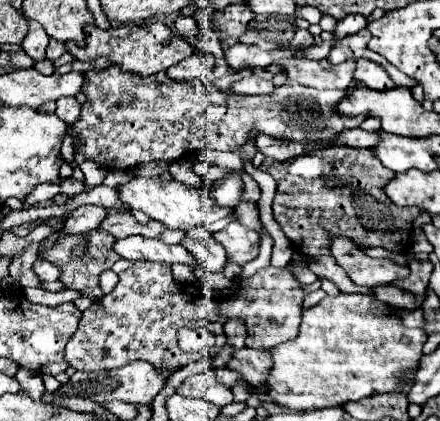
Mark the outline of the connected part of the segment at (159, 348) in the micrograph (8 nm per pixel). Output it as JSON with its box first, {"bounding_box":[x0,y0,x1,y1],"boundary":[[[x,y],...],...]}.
{"bounding_box":[65,262,305,372],"boundary":[[[135,262],[131,268],[119,274],[119,282],[115,290],[107,296],[103,296],[99,302],[93,302],[89,310],[83,312],[83,318],[79,322],[79,328],[71,336],[71,340],[65,346],[65,360],[75,370],[115,370],[125,364],[131,364],[135,360],[145,360],[153,364],[159,372],[175,372],[191,362],[205,360],[203,352],[183,352],[177,346],[177,332],[179,328],[197,328],[205,322],[217,322],[225,324],[231,318],[241,318],[247,326],[247,334],[253,336],[253,348],[265,350],[279,342],[291,340],[297,336],[299,320],[301,320],[301,302],[305,292],[299,288],[299,282],[291,276],[287,268],[273,268],[267,266],[259,270],[251,278],[235,278],[233,280],[235,290],[211,290],[205,284],[179,284],[169,264],[155,264],[155,262]]]}

